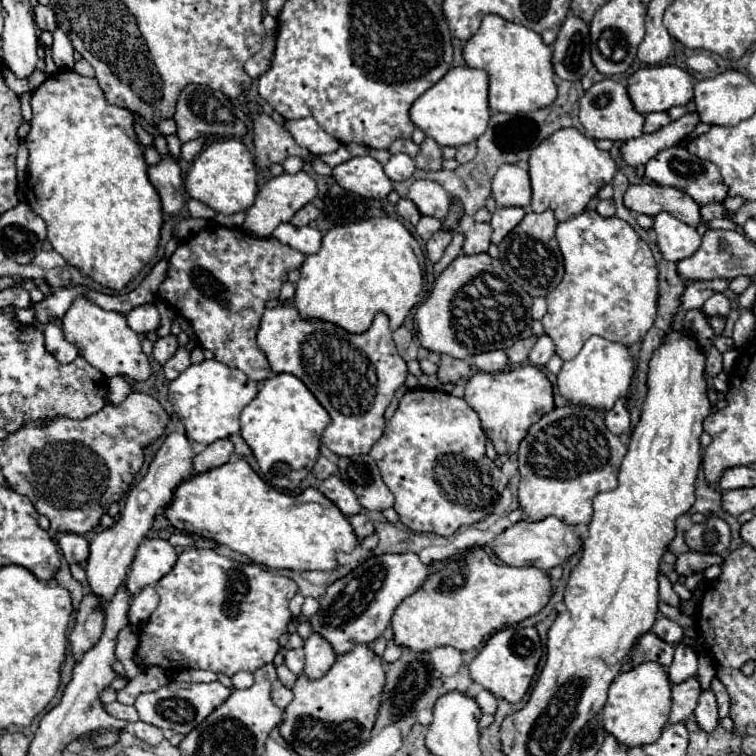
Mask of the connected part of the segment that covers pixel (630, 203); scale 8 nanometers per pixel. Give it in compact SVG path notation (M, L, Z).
M654 183L630 185L624 193L624 205L648 217L666 211L690 227L700 225L700 205L676 187L658 187Z

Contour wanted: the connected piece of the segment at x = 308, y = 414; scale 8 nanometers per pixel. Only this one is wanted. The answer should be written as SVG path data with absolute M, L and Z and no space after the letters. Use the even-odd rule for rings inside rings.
M280 373L264 381L258 395L244 407L240 425L240 435L252 449L262 479L276 489L294 491L318 459L320 437L330 425L330 415L298 377Z

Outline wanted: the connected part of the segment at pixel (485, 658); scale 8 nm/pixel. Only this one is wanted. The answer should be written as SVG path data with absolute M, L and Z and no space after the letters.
M506 627L496 631L486 641L482 651L474 657L474 661L470 663L470 675L478 685L482 685L496 697L506 699L510 703L518 703L530 689L540 657L542 657L542 645L536 627L518 627L518 629Z

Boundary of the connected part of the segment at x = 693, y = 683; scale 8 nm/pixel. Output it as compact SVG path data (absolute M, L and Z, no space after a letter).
M690 677L684 683L672 685L672 711L670 711L668 723L686 721L688 715L694 713L698 697L700 697L700 685L696 677Z

